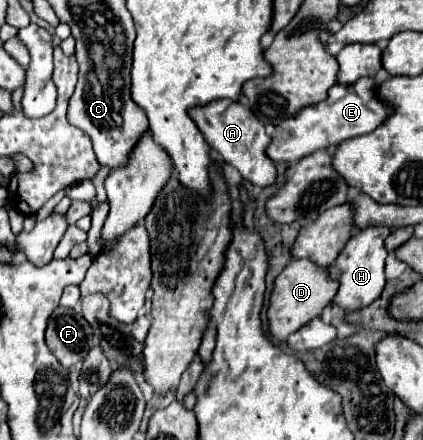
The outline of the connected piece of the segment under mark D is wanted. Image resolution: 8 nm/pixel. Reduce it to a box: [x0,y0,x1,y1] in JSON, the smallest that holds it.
[267,259,337,343]

